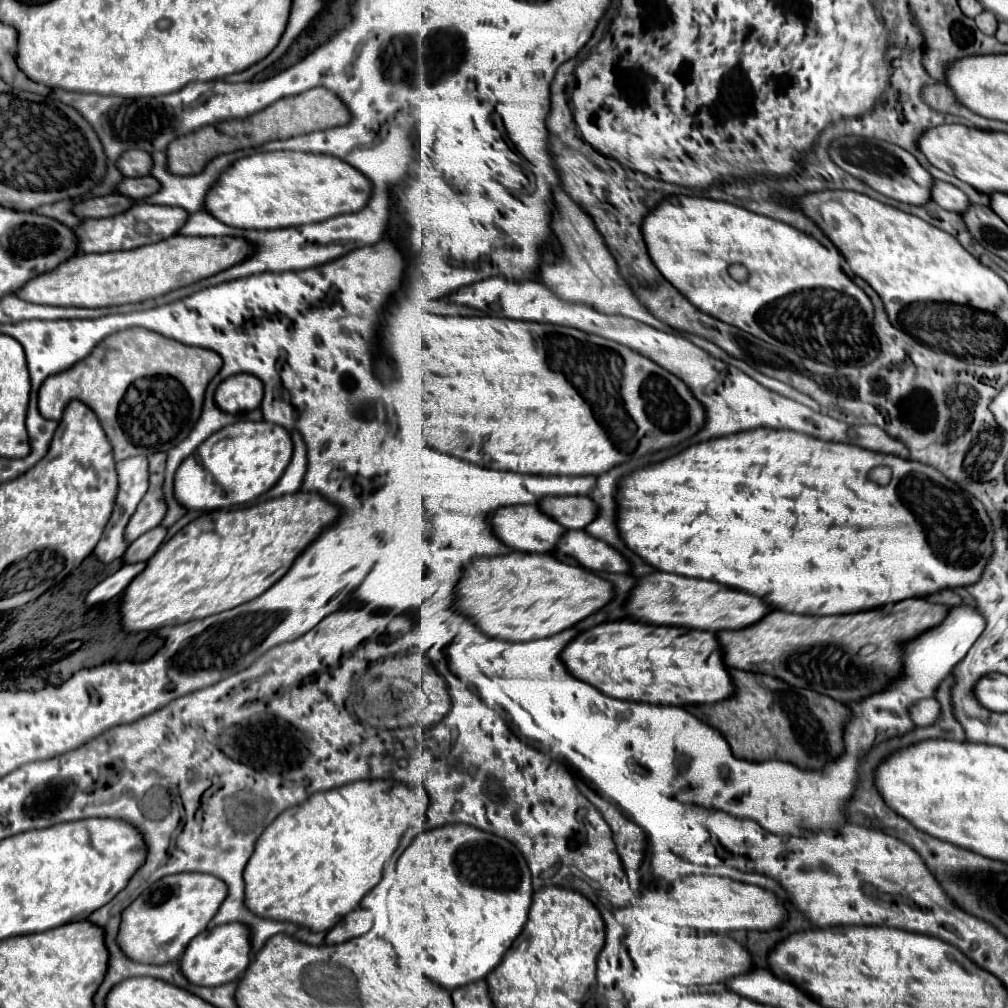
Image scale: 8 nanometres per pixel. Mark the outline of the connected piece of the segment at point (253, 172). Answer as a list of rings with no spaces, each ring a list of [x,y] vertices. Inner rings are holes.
[[[271,151],[255,153],[229,165],[207,193],[205,211],[229,227],[273,231],[361,211],[369,197],[369,179],[337,157]]]

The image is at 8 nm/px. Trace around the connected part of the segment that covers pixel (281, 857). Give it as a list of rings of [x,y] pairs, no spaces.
[[[355,781],[349,785],[343,785],[339,789],[331,789],[331,791],[321,791],[321,793],[313,793],[303,805],[291,807],[287,811],[283,811],[265,831],[263,835],[257,839],[255,851],[245,867],[245,907],[251,909],[251,913],[255,913],[257,917],[263,919],[273,919],[273,921],[287,921],[287,923],[295,923],[299,927],[305,927],[313,933],[323,933],[329,931],[333,925],[337,925],[337,921],[341,921],[341,917],[345,917],[345,913],[351,913],[351,909],[357,909],[361,899],[381,881],[381,873],[385,863],[391,859],[391,855],[395,853],[401,835],[407,831],[407,823],[411,817],[425,813],[427,803],[421,803],[415,793],[401,783],[393,783],[393,781]]]

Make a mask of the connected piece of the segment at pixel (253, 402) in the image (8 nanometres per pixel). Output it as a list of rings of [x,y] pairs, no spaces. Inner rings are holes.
[[[233,375],[215,391],[215,403],[229,415],[241,415],[259,409],[263,401],[263,383],[255,375]]]

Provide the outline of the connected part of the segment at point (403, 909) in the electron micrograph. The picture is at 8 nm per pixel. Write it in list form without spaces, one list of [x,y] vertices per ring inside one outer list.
[[[445,825],[445,827],[429,829],[429,831],[423,831],[413,841],[413,845],[397,861],[397,879],[391,885],[389,895],[387,895],[389,929],[385,933],[385,941],[391,943],[391,947],[395,949],[397,965],[399,967],[417,971],[417,973],[425,975],[427,979],[431,979],[433,983],[441,985],[443,989],[453,991],[453,989],[459,989],[459,987],[463,987],[467,983],[475,983],[475,981],[485,979],[501,963],[505,951],[513,945],[513,941],[517,939],[517,935],[521,933],[521,929],[523,929],[523,925],[527,921],[527,911],[529,911],[529,905],[531,905],[531,895],[533,895],[533,889],[531,889],[529,867],[527,867],[523,855],[519,853],[519,849],[515,845],[511,845],[509,841],[505,841],[501,837],[495,837],[491,833],[485,833],[481,829],[475,829],[475,827],[467,827],[467,825]]]

